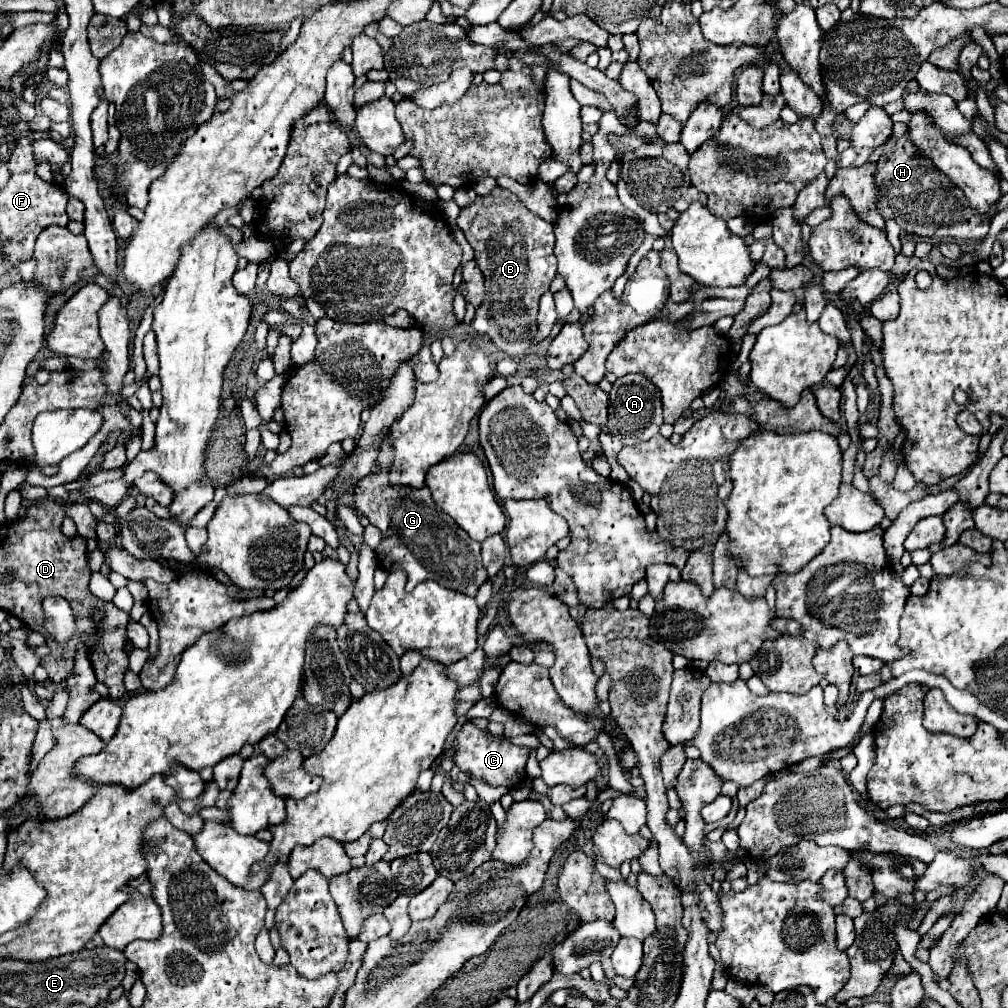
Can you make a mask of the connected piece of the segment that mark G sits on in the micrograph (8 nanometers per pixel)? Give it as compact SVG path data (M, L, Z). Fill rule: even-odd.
M387 436L377 452L377 460L375 464L379 466L379 472L371 472L367 474L355 488L353 492L353 506L357 510L359 516L367 516L369 522L373 526L377 526L381 532L383 532L383 540L381 540L381 548L377 548L377 558L379 558L379 566L385 568L387 572L393 572L393 570L405 570L409 580L407 580L407 590L411 592L419 582L425 582L425 580L435 580L439 582L441 586L445 588L451 588L451 590L457 590L457 592L463 592L463 594L469 594L469 596L475 596L479 586L487 580L487 572L481 564L481 544L471 540L469 534L459 528L455 524L453 518L449 518L437 504L435 500L431 498L431 492L427 486L423 488L409 488L409 486L397 486L397 484L391 484L389 482L389 470L393 466L393 448L391 448L391 436Z

